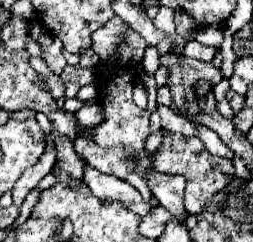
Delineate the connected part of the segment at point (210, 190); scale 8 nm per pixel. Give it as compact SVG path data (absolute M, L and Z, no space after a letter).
M167 133L161 147L153 153L153 169L167 175L183 175L187 179L185 187L185 209L189 215L199 215L201 209L211 201L211 197L225 189L225 185L235 179L235 169L229 159L211 155L197 137L185 137L181 133Z

